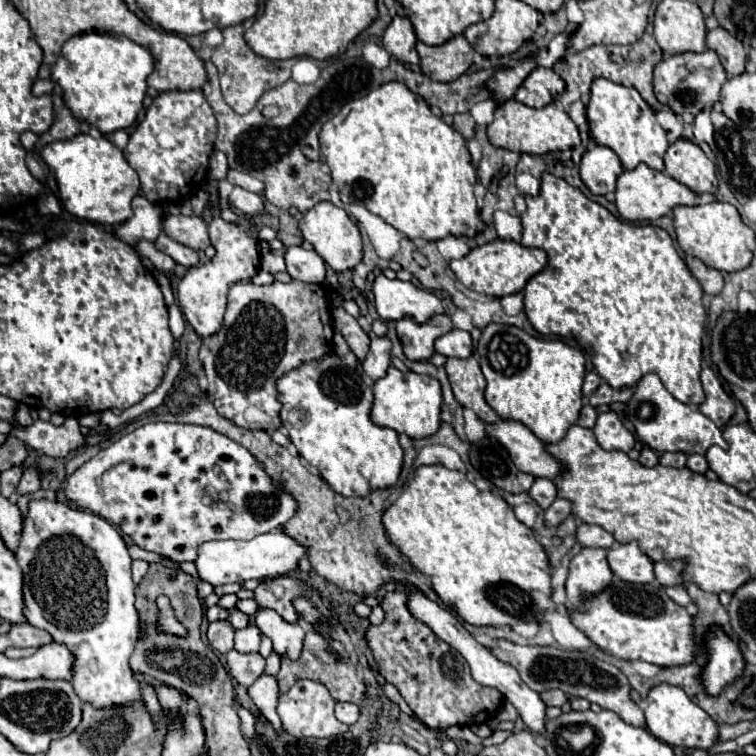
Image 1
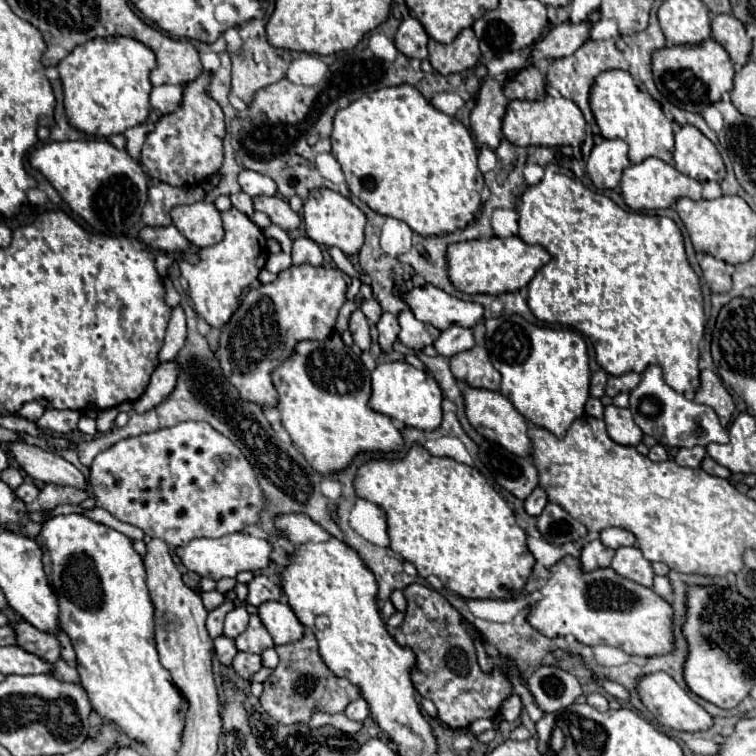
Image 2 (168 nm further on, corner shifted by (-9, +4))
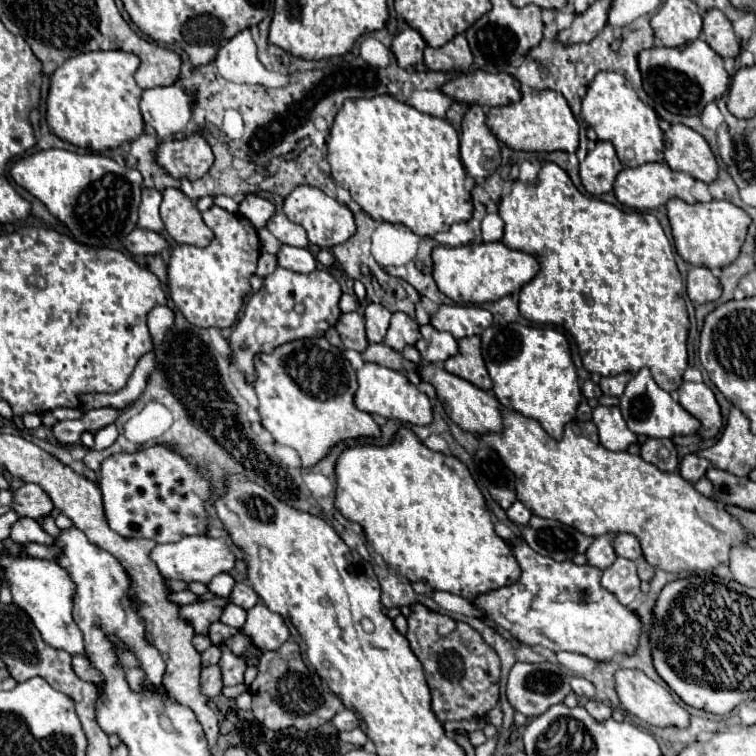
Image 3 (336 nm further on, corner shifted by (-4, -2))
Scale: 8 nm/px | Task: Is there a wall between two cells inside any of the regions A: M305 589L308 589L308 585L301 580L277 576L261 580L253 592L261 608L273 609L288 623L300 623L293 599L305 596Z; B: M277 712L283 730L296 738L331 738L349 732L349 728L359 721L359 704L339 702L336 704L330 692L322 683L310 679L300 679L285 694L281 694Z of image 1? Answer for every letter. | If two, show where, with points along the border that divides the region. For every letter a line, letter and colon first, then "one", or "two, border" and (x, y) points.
A: one
B: two, border (336, 704), (334, 706), (334, 715), (350, 726)

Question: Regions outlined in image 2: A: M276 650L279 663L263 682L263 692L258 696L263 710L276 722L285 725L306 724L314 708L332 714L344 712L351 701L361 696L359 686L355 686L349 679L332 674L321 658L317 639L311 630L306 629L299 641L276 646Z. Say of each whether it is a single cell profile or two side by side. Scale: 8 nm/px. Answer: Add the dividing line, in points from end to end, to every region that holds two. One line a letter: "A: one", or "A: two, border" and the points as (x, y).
A: one

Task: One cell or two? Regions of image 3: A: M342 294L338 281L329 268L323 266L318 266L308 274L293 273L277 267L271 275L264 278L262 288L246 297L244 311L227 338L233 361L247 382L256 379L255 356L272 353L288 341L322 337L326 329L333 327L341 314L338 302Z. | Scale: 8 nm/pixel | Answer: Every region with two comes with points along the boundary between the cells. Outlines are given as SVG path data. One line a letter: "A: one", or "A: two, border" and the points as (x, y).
A: one

